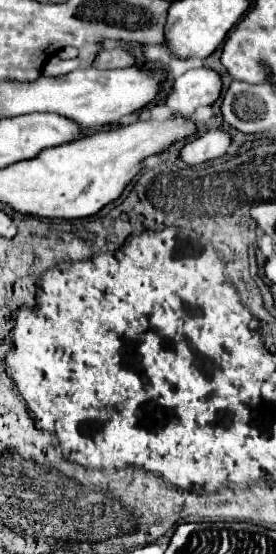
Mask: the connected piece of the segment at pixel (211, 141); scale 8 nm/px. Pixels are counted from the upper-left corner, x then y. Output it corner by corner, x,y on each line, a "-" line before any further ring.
209,130
203,136
191,140
181,150
181,158
189,166
195,166
195,164
223,156
227,152
229,144
231,144
231,136
225,130

